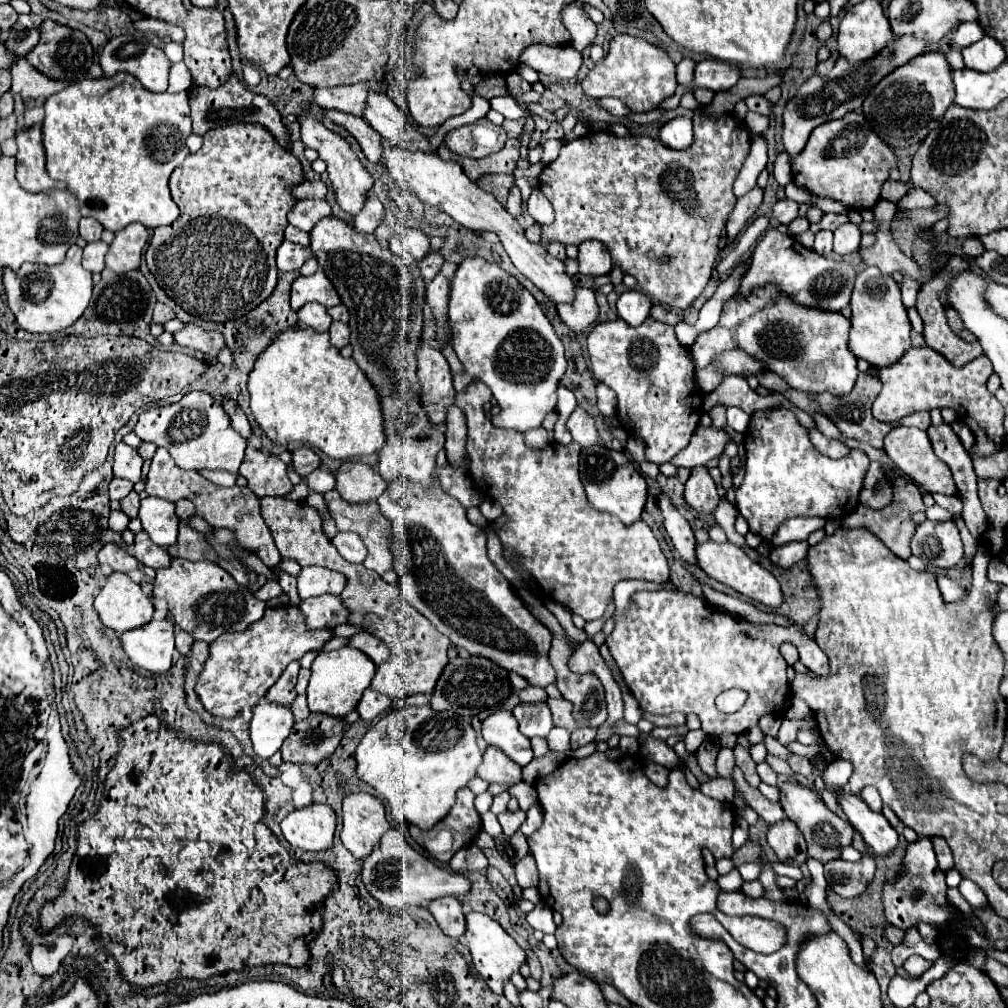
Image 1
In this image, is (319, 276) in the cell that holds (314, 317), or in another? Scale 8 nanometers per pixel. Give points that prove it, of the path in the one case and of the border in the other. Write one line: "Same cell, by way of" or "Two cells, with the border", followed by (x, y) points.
Two cells, with the border (296, 311), (299, 311), (303, 306), (305, 306), (305, 304), (308, 304), (309, 302), (318, 302), (319, 304), (326, 306), (328, 309)

